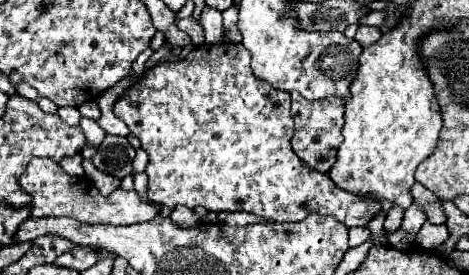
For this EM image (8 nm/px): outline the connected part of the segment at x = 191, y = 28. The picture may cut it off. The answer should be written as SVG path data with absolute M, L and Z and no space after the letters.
M193 17L181 19L181 21L177 23L177 27L179 27L181 31L185 31L185 33L191 37L193 45L203 45L203 43L205 43L205 37L203 37L203 25L201 25L197 19L193 19Z

